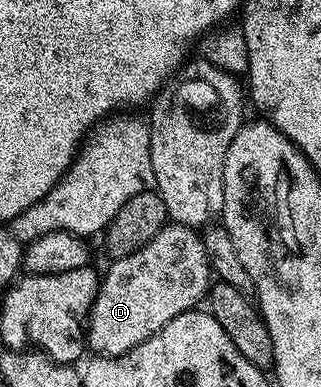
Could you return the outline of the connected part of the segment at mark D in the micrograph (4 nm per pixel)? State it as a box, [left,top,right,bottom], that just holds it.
[87,223,211,357]

